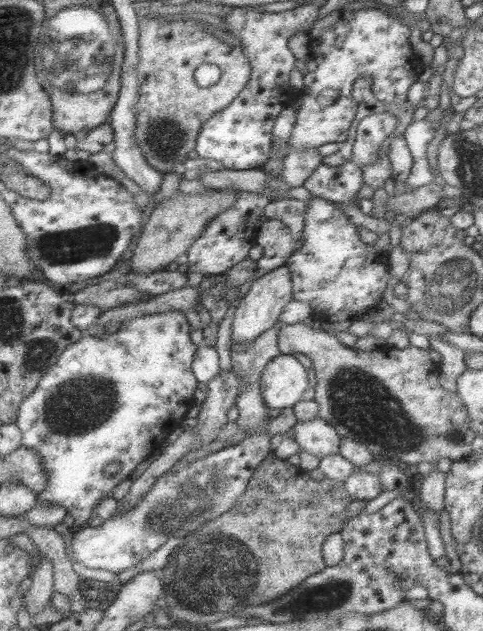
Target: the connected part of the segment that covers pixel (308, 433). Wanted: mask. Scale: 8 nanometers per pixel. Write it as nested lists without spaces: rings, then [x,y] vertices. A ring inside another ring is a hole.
[[[321,416],[312,421],[298,421],[293,429],[296,441],[304,450],[319,459],[342,454],[344,445],[342,433]]]

